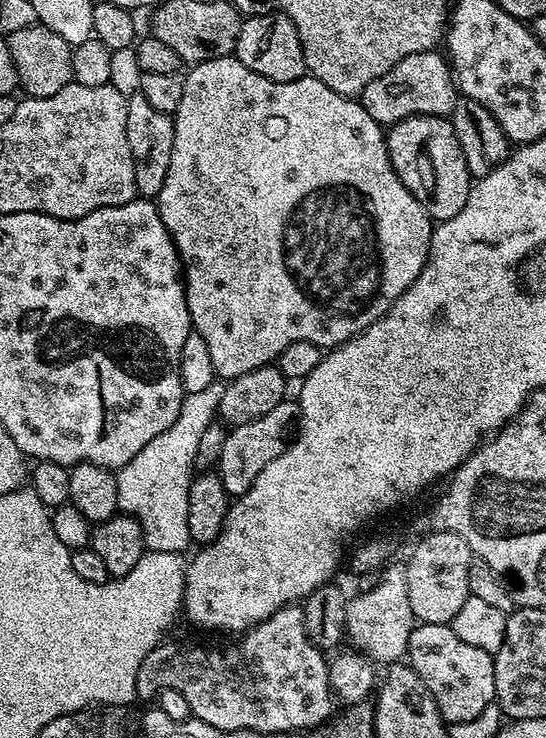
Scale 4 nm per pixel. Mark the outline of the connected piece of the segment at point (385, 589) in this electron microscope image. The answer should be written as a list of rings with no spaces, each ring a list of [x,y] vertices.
[[[403,563],[392,564],[379,573],[379,580],[372,590],[357,591],[346,606],[346,626],[344,631],[347,639],[352,639],[351,647],[367,656],[369,660],[380,666],[387,666],[403,661],[408,655],[408,643],[411,632],[417,623],[416,615],[410,610],[410,594],[406,590],[406,567]]]

